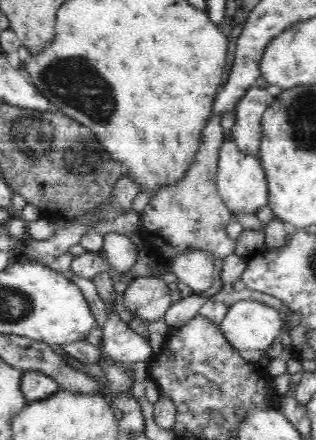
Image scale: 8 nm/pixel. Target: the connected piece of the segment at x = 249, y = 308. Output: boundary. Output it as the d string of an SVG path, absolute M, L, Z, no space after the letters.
M240 299L219 323L230 346L239 350L269 349L283 328L279 309L256 300Z

